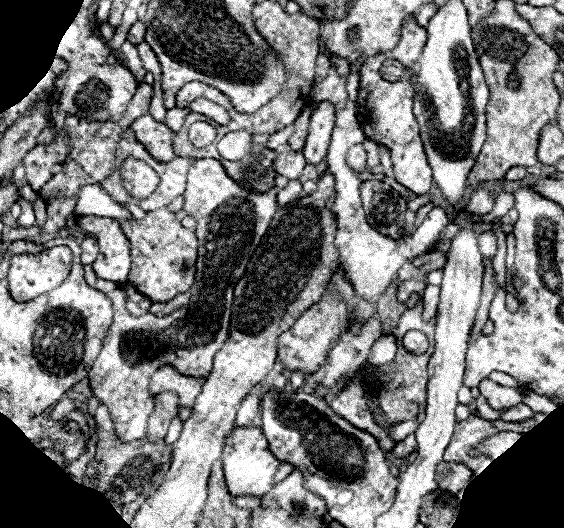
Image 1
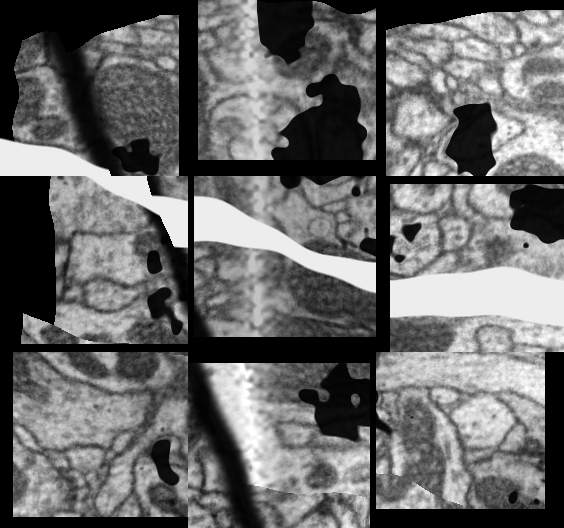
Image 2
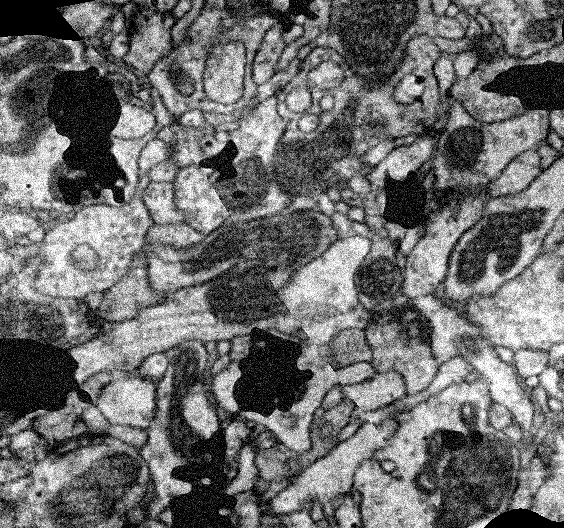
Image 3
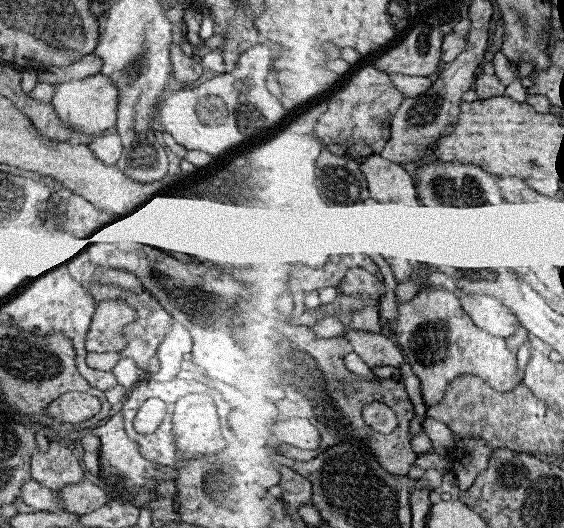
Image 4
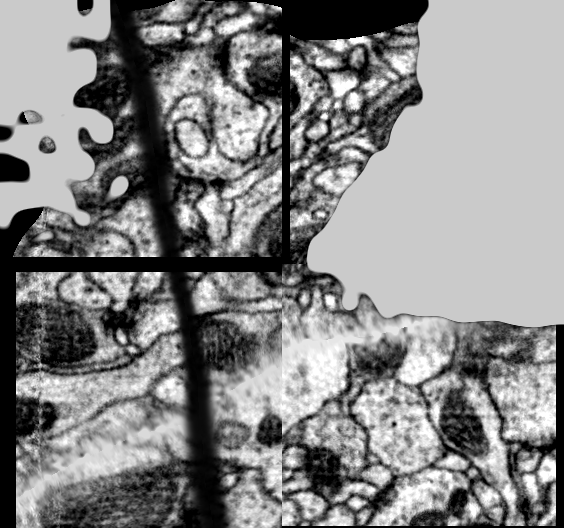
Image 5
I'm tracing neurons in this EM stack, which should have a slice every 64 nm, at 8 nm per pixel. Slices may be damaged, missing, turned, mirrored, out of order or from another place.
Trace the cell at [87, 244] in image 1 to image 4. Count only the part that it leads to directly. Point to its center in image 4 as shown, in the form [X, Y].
[116, 395]

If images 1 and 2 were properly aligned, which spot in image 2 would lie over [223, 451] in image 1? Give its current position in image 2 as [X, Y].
[489, 393]

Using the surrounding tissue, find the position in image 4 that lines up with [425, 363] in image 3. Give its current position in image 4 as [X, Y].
[382, 96]

